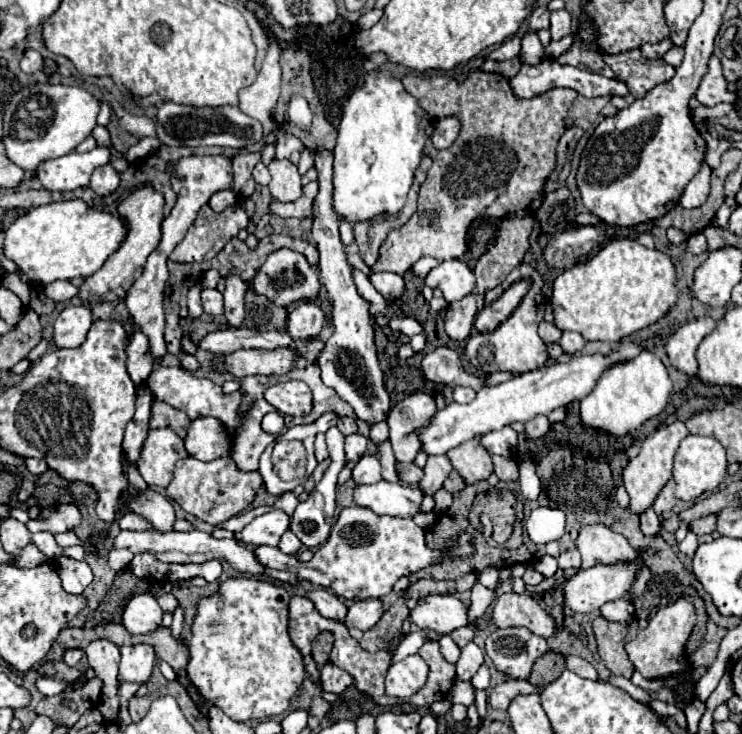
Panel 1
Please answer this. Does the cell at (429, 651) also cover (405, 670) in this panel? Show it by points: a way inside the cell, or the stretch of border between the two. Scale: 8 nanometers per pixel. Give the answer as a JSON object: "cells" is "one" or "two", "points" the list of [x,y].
{"cells":"two","points":[[410,699],[420,689],[423,689],[423,686],[427,683],[429,677],[429,665],[418,654]]}

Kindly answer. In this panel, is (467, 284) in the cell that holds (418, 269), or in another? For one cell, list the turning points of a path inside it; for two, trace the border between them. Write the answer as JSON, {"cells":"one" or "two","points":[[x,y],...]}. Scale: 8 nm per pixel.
{"cells":"two","points":[[424,279],[425,276],[427,276],[427,274],[440,263]]}

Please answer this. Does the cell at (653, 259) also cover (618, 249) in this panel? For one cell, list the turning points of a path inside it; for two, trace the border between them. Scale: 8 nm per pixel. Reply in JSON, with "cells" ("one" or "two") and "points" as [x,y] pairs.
{"cells":"one","points":[[623,266]]}

